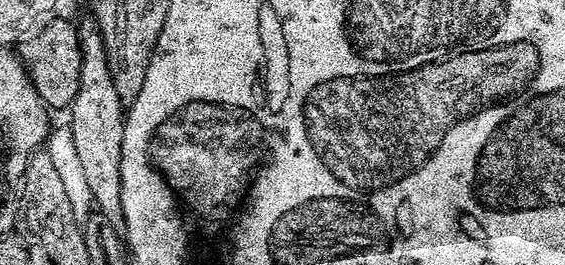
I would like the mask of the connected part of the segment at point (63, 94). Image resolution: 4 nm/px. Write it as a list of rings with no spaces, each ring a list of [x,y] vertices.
[[[58,18],[43,26],[41,32],[20,43],[19,55],[31,82],[50,109],[68,109],[80,88],[81,50],[78,25],[68,18]]]

